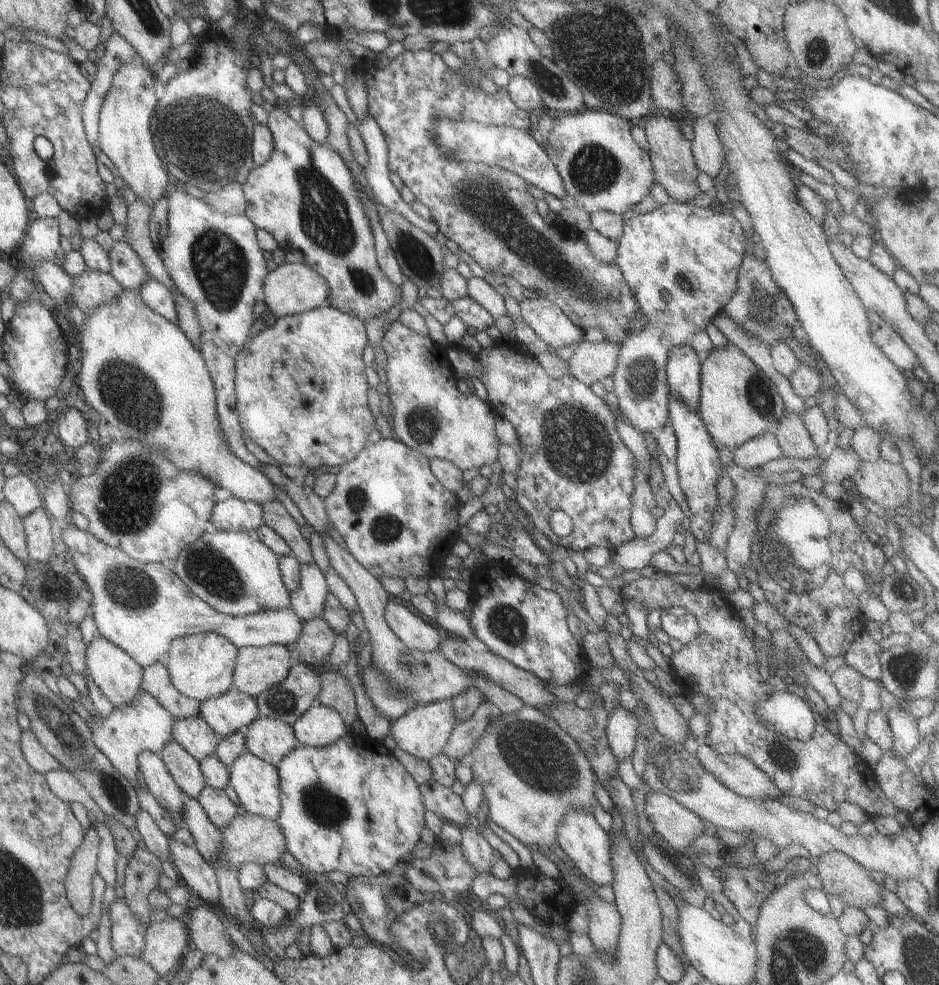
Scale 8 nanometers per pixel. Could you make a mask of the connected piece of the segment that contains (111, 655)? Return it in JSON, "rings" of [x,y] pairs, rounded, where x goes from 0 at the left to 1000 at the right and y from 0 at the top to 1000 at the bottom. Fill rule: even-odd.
{"rings":[[[103,646],[94,654],[92,676],[94,684],[98,686],[98,690],[106,698],[106,703],[119,713],[121,718],[138,715],[138,712],[150,702],[152,676],[149,676],[137,664],[111,647]]]}

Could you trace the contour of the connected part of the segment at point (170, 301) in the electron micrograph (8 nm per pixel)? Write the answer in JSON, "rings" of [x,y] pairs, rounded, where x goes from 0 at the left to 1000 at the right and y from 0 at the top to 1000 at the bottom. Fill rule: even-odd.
{"rings":[[[158,283],[149,292],[150,304],[166,319],[188,329],[186,305],[182,294],[169,284]]]}

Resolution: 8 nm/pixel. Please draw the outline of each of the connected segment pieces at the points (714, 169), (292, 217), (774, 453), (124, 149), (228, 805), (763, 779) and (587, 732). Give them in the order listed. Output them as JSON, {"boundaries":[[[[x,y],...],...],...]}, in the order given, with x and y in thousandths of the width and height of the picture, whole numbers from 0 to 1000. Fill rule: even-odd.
{"boundaries":[[[[742,119],[738,130],[736,153],[744,175],[751,175],[759,182],[767,180],[772,165],[770,146],[763,135],[758,119]]],[[[295,107],[285,115],[283,128],[290,135],[292,150],[284,163],[272,169],[258,187],[263,205],[261,218],[273,231],[284,234],[294,243],[296,252],[304,256],[313,252],[322,256],[325,268],[349,287],[350,303],[347,309],[382,323],[387,328],[415,315],[426,306],[427,294],[405,274],[394,222],[383,203],[378,181],[366,161],[356,151],[347,150],[347,145],[332,142],[322,126],[313,123]]],[[[824,438],[804,443],[781,457],[781,469],[802,476],[834,463]]],[[[151,62],[131,65],[120,75],[119,89],[115,92],[105,114],[104,146],[108,153],[124,169],[134,189],[159,210],[175,201],[181,183],[171,160],[164,150],[161,122],[167,107],[164,84],[165,71],[157,69]]],[[[217,799],[211,807],[212,815],[218,822],[220,829],[233,841],[239,841],[247,835],[247,831],[256,824],[245,813],[240,801],[229,801],[228,799]]],[[[748,753],[740,765],[744,775],[781,805],[802,811],[833,811],[834,804],[796,770],[763,763]]],[[[595,713],[581,723],[577,723],[581,727],[586,728],[588,732],[596,736],[596,739],[605,744],[616,755],[617,760],[622,764],[622,768],[626,770],[632,783],[641,795],[646,797],[646,792],[650,789],[657,788],[657,770],[653,766],[651,759],[649,758],[644,739],[646,736],[647,724],[641,716],[628,716],[626,719],[619,720],[612,715],[602,715]],[[626,731],[633,731],[633,735],[626,735]]]]}

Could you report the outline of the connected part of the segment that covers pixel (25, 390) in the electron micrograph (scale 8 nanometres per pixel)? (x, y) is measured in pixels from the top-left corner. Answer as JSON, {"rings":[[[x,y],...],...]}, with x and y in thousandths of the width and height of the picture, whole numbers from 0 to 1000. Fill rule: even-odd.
{"rings":[[[32,303],[16,313],[11,328],[1,343],[3,365],[13,378],[13,395],[19,396],[29,408],[56,403],[69,383],[71,372],[76,369],[76,356],[68,337],[56,323],[56,316],[45,309],[40,303]]]}

